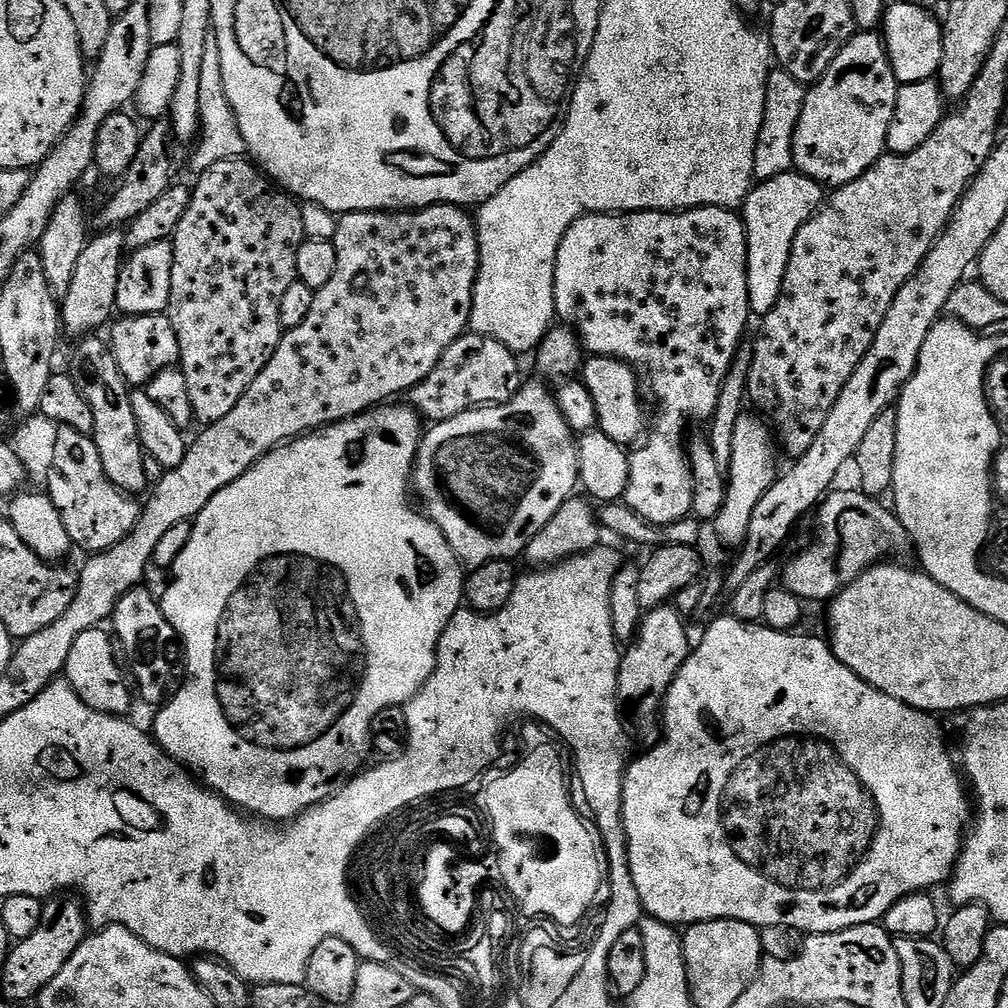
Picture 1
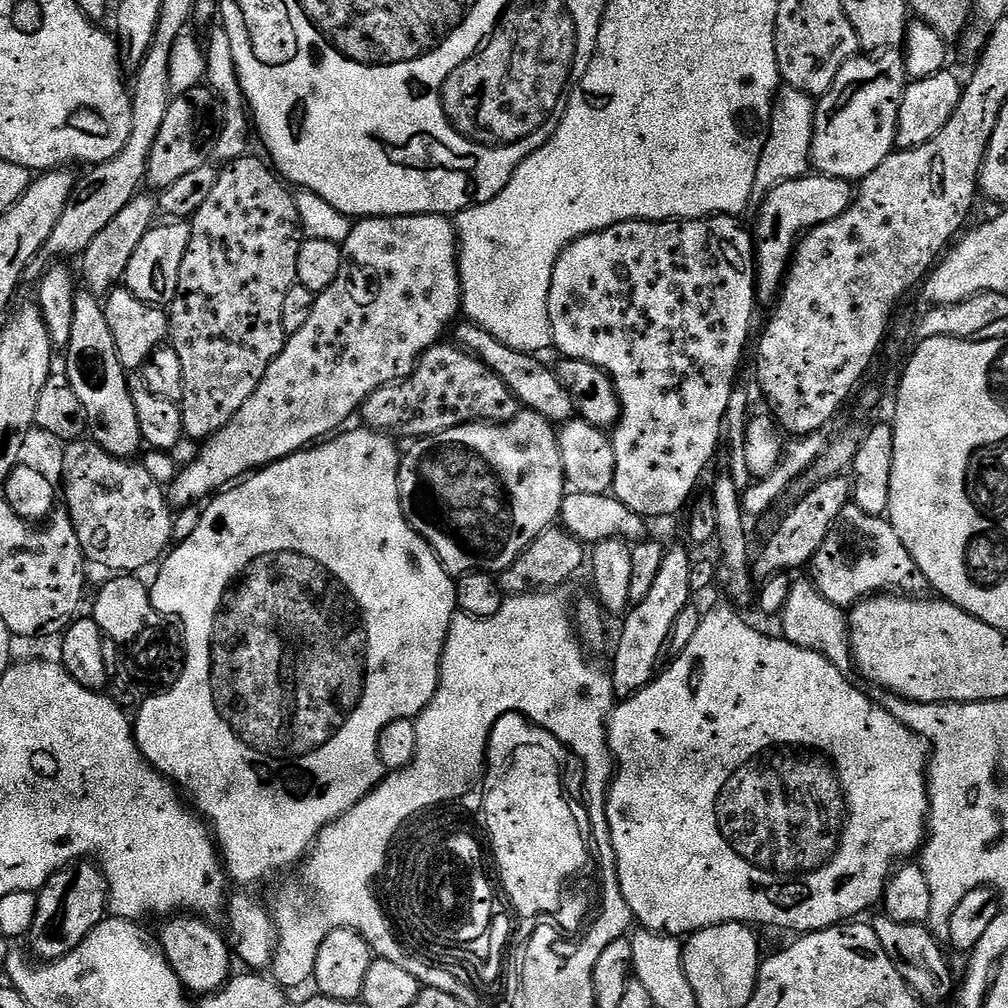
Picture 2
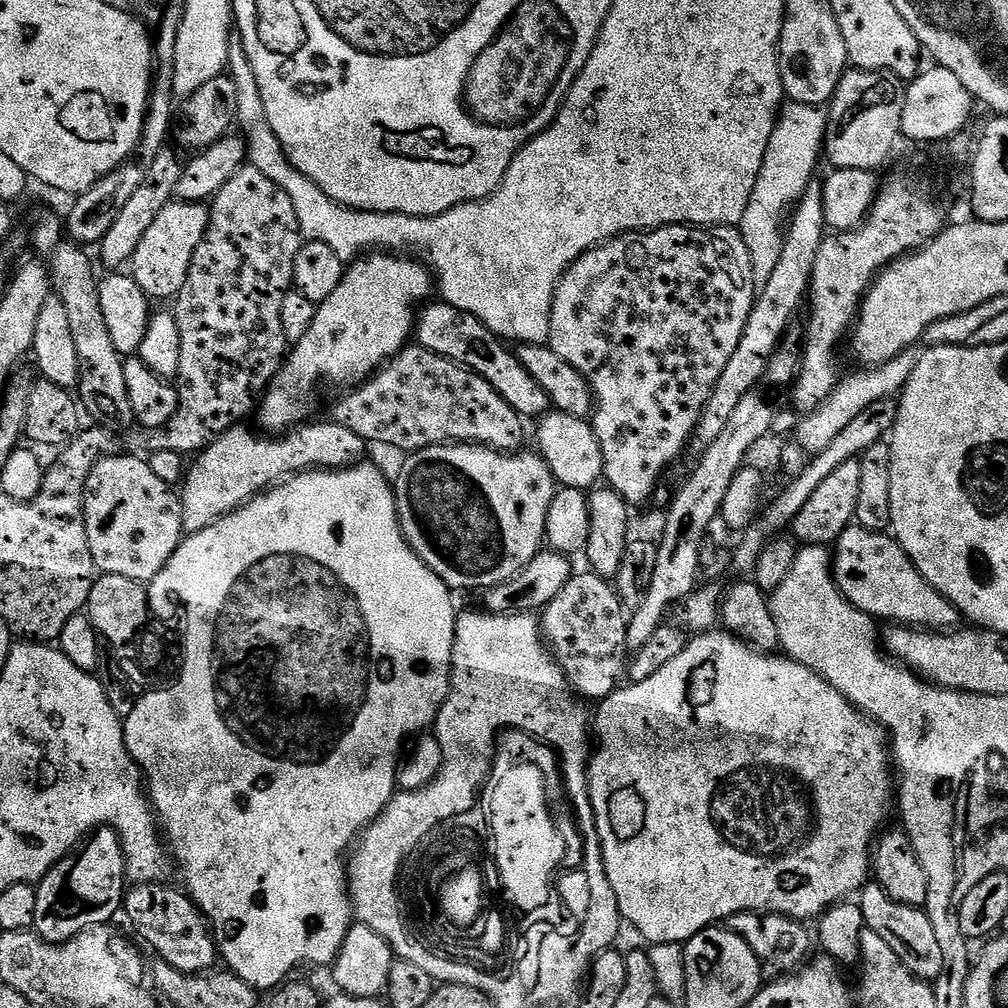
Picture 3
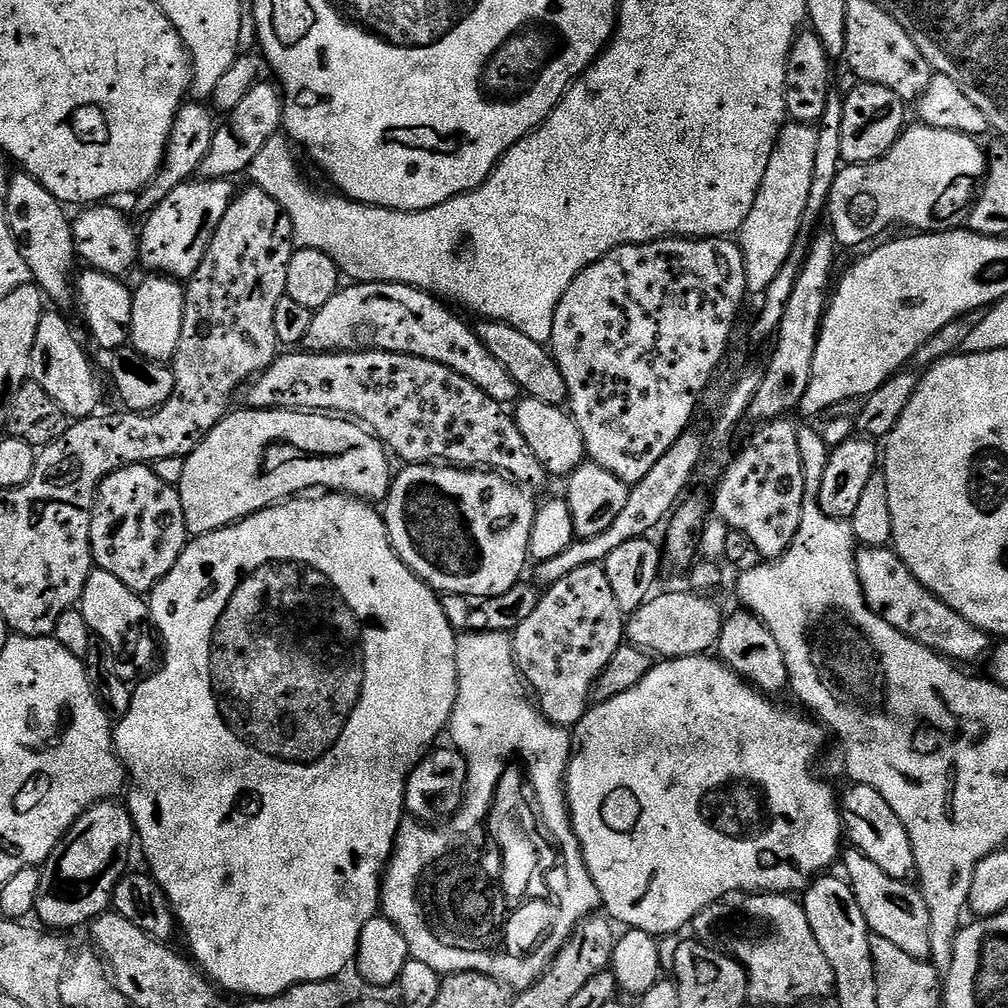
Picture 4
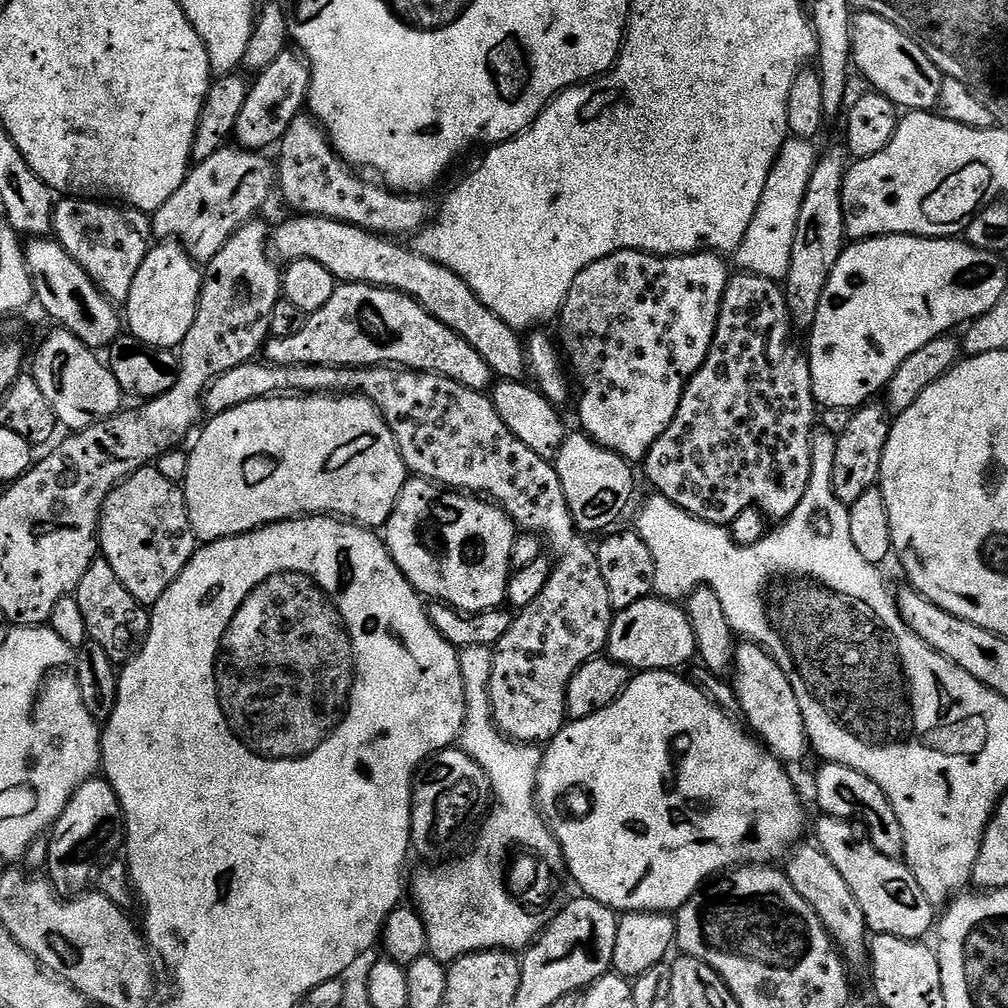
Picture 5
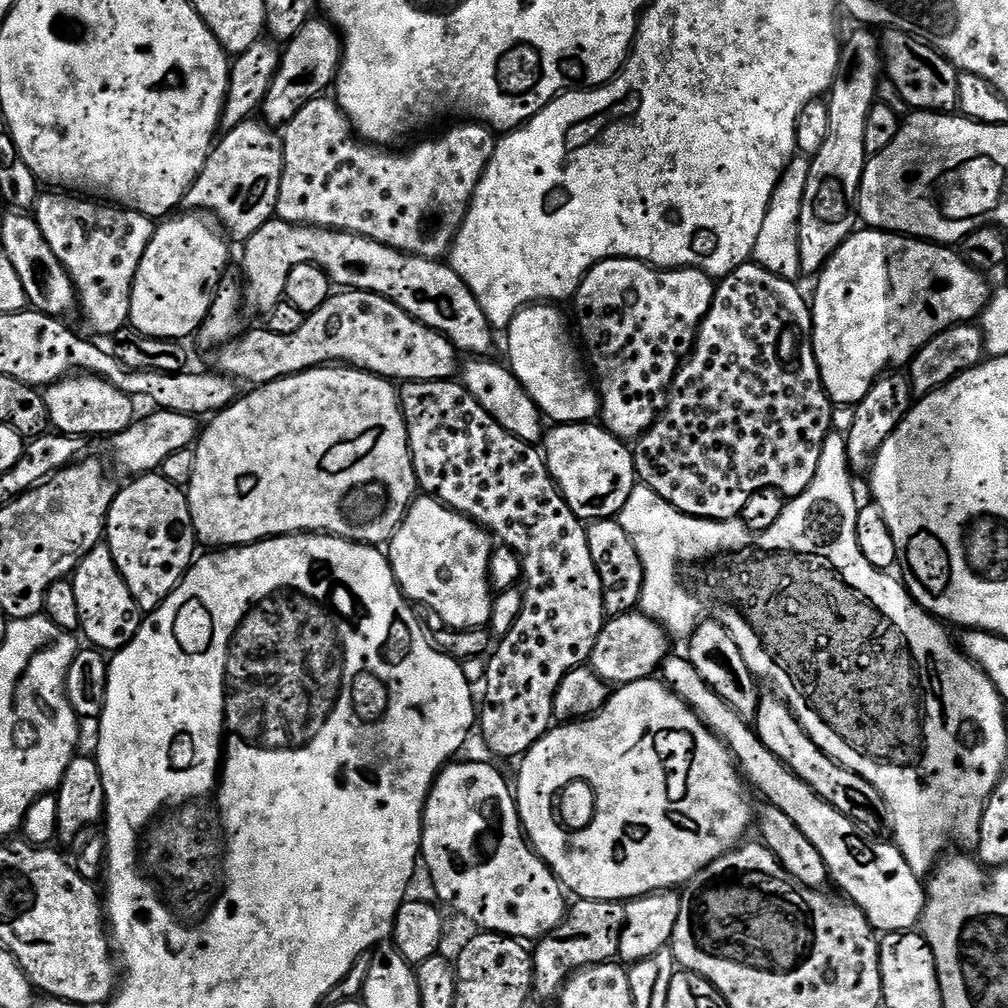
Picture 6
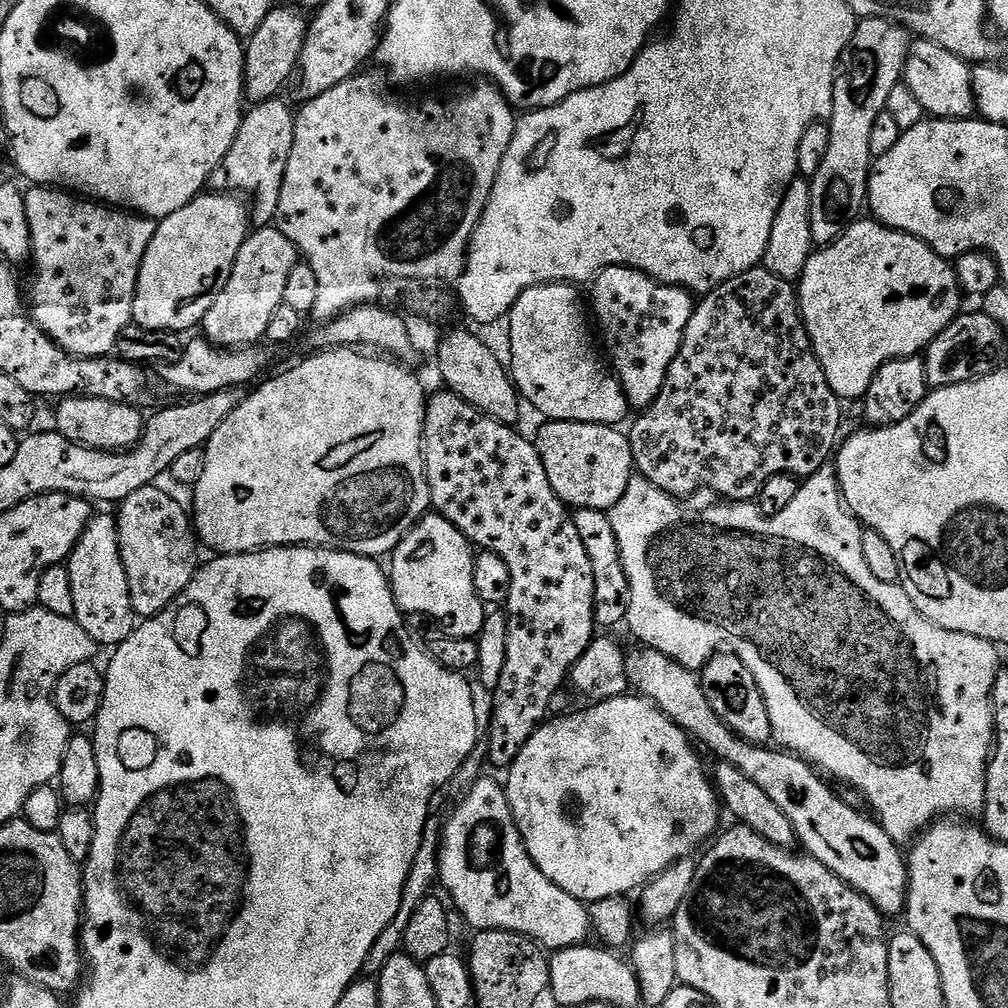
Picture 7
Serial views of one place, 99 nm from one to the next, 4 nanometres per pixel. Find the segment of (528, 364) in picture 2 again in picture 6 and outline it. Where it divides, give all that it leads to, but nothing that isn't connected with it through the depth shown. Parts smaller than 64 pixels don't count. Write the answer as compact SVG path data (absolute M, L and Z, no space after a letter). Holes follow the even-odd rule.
M337 291L329 296L326 302L322 302L318 310L307 313L302 327L294 334L274 334L267 326L251 328L249 327L237 340L231 340L229 344L221 344L215 353L215 356L217 355L215 367L223 375L231 376L237 382L245 380L248 386L269 384L311 368L335 364L362 368L365 372L372 372L375 376L383 376L385 380L393 382L450 380L457 375L462 364L456 347L444 335L427 328L422 322L406 314L406 310L373 292Z

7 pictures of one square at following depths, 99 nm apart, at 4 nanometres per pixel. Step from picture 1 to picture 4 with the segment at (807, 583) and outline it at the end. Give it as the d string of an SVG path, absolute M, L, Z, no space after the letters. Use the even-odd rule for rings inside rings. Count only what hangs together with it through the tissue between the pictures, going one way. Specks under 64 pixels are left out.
M861 547L856 553L856 573L862 586L862 594L870 607L879 612L880 617L886 622L890 622L890 626L914 638L914 642L961 665L968 664L971 660L980 660L984 655L985 659L989 655L989 633L982 628L976 628L949 604L938 599L929 588L922 586L922 582L914 578L912 571L891 547Z

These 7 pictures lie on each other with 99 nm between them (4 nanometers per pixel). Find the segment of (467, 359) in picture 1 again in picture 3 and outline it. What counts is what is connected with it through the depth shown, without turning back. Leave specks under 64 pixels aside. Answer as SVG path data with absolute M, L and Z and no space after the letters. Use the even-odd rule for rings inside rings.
M419 346L403 348L364 383L344 394L333 406L331 419L366 442L389 444L403 454L435 444L481 444L505 454L525 447L525 421L486 378Z

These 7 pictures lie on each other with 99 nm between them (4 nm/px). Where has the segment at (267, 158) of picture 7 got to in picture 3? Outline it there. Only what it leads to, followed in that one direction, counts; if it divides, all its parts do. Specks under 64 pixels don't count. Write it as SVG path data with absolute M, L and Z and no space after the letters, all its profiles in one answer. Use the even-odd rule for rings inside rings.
M176 200L154 218L150 230L142 234L142 242L138 242L138 250L134 250L130 261L130 274L142 286L142 290L153 301L171 301L186 286L186 274L190 270L190 258L194 258L194 250L198 250L198 242L202 242L202 234L208 225L207 203L188 204L185 200Z

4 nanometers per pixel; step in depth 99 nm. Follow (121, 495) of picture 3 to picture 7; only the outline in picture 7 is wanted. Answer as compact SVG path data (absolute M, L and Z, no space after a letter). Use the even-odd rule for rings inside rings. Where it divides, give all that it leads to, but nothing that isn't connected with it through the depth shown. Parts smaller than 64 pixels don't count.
M149 486L134 490L130 498L120 501L116 525L122 566L126 566L126 582L130 582L132 608L137 617L156 616L190 586L196 573L198 537L193 517L170 493L163 492L160 486Z

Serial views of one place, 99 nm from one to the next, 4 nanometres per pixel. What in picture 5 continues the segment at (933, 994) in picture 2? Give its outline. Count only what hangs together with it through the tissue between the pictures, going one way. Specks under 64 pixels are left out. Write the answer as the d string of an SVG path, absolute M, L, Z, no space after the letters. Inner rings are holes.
M825 815L819 819L815 843L824 851L826 858L834 862L838 874L846 878L846 886L854 890L854 898L858 898L858 906L862 906L862 914L869 929L876 934L923 941L924 935L934 928L934 906L926 894L922 894L922 886L918 886L914 874L903 859L882 854L870 842L867 831L852 820L835 820L834 817Z

